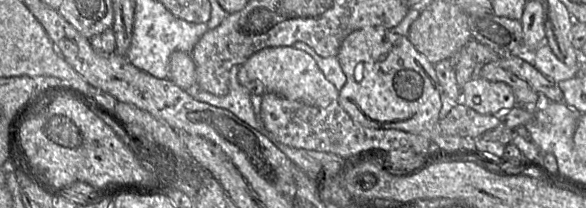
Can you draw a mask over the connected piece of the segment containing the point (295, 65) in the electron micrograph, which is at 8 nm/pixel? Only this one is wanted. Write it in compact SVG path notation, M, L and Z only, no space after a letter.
M293 46L265 48L253 54L244 66L250 78L263 84L265 92L316 107L327 107L338 99L339 91L324 77L314 59Z

